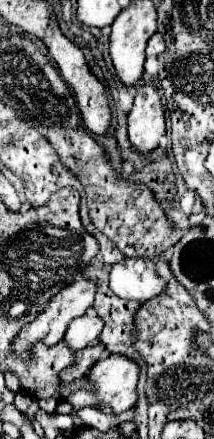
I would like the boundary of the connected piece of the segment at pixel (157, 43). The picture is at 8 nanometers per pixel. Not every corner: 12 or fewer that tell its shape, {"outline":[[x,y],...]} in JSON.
{"outline":[[156,33],[146,47],[148,57],[164,53],[164,39]]}

